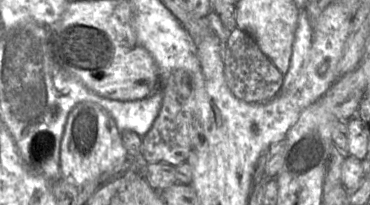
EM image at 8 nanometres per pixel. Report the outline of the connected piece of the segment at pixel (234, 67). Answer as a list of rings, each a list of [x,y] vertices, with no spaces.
[[[235,28],[230,32],[226,43],[223,44],[223,63],[227,84],[237,98],[259,103],[267,102],[280,93],[284,75],[244,31]]]

